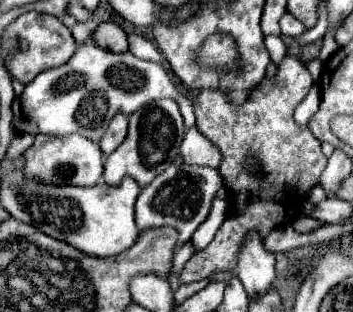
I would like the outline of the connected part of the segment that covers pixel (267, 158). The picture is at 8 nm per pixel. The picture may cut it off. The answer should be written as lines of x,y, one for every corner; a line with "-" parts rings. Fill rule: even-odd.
286,54
278,64
276,76
264,78
264,82
260,82
240,106
232,104
222,90
200,90
194,98
198,130
222,152
218,170
227,190
234,198
240,190
246,190
250,198
240,212
232,206
230,216
220,226
216,238
206,246
206,250
196,252
190,262
186,262
178,272
180,284
208,278
214,270
234,270
248,232
258,232
260,238
266,238
274,228
292,222
310,190
320,182
326,156
320,150
318,138
310,134
310,128
300,126
294,120
294,108
306,97
313,84
306,64
296,56
-
248,158
256,160
260,170
246,168

